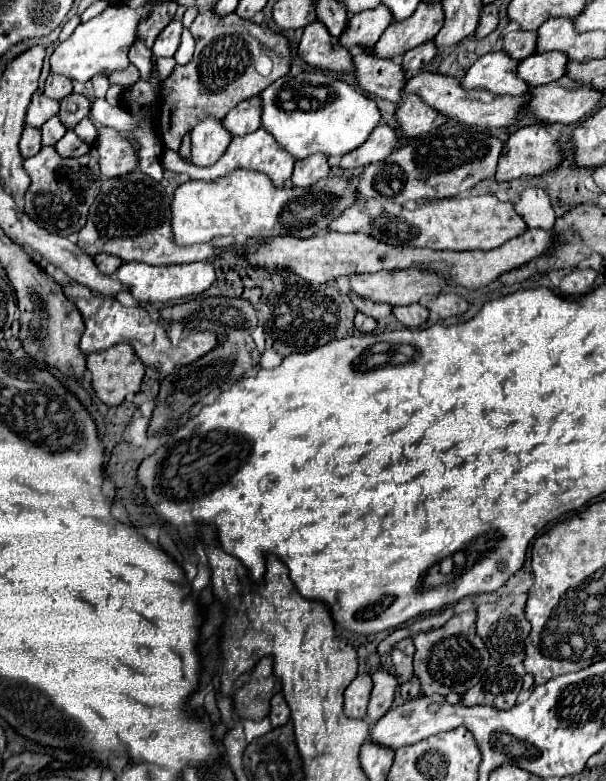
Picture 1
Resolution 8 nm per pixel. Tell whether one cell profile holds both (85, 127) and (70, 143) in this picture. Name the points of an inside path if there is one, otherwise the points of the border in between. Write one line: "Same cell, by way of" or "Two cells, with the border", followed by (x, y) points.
Two cells, with the border (73, 129), (78, 138), (81, 138), (84, 142), (86, 142), (86, 144), (89, 144), (92, 147)

